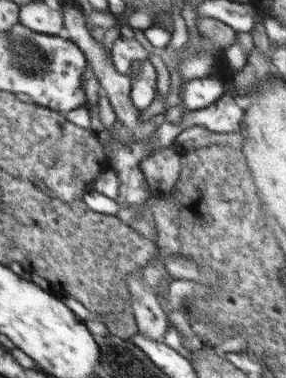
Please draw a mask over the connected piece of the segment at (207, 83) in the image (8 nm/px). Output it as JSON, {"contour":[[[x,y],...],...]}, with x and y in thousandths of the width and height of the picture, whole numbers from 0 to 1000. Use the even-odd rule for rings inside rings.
{"contour":[[[724,198],[654,214],[647,225],[629,230],[640,278],[661,291],[731,283],[780,254],[780,222],[762,198]]]}

